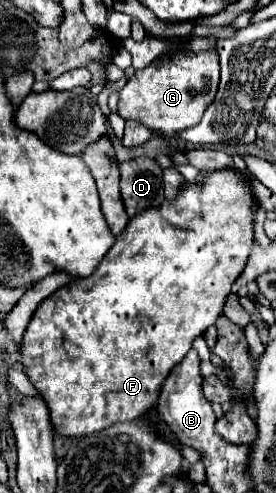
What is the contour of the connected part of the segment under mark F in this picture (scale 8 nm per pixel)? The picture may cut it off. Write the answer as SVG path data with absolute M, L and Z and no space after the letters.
M239 171L201 173L197 185L191 185L191 183L183 185L183 191L177 197L177 201L165 203L159 211L145 211L141 215L135 215L129 221L129 225L125 227L125 231L121 233L121 237L117 237L115 245L107 251L105 259L97 265L93 275L67 283L65 287L61 287L51 297L47 297L35 309L35 313L29 321L29 329L25 329L23 343L21 343L21 349L19 349L21 351L21 365L23 365L25 375L33 383L33 387L41 393L43 401L47 403L49 417L51 417L51 427L53 427L55 433L59 433L61 437L91 435L95 431L103 431L105 427L109 427L113 423L139 419L139 417L147 415L149 411L155 409L161 385L167 379L169 371L187 355L187 351L193 345L193 339L217 321L217 317L223 309L223 303L225 303L227 295L231 293L231 285L237 281L237 277L241 275L241 271L245 267L245 261L247 261L251 245L253 245L253 225L251 225L251 221L253 221L253 209L255 207L257 207L257 203L253 199L251 189L247 187L247 173L239 173Z

